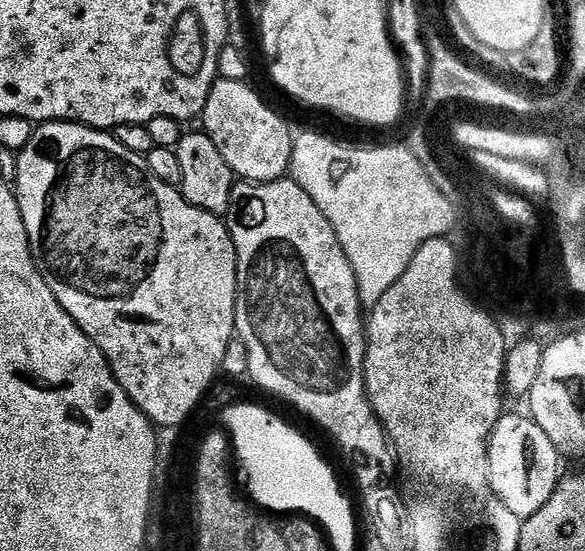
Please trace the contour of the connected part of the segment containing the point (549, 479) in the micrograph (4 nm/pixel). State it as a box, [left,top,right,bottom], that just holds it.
[487,412,561,521]

